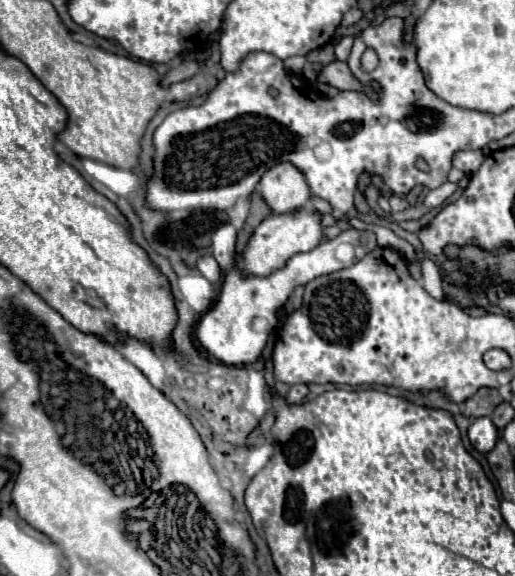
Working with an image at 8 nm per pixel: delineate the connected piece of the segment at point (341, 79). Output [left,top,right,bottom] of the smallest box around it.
[320,60,370,92]

